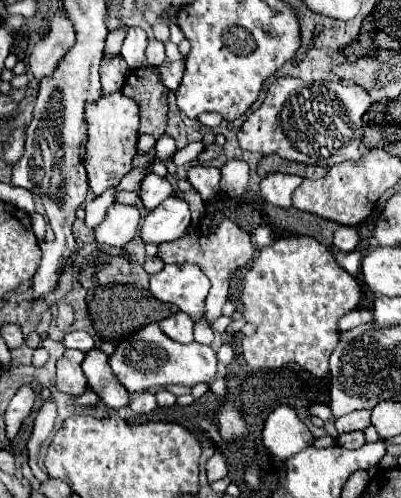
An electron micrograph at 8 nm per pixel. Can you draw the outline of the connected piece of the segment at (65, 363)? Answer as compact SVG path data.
M65 350L63 358L57 362L57 380L55 386L59 392L65 394L73 394L73 392L81 392L81 388L85 388L87 378L81 370L81 362L83 362L85 354L81 350Z

